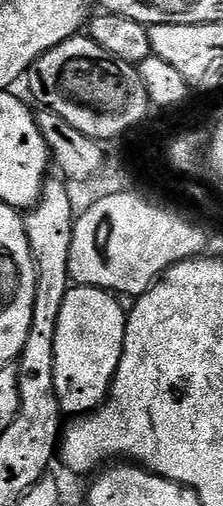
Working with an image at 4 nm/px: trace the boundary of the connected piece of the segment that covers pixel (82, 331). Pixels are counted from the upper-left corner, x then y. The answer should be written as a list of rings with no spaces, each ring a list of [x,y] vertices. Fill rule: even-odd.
[[[79,285],[69,289],[66,301],[62,301],[62,313],[58,317],[58,333],[54,337],[54,389],[58,405],[65,416],[89,415],[100,408],[100,404],[108,398],[108,390],[112,388],[112,378],[118,369],[118,361],[122,361],[128,324],[126,307],[123,307],[119,301],[121,302],[113,292],[103,291],[101,287]]]

